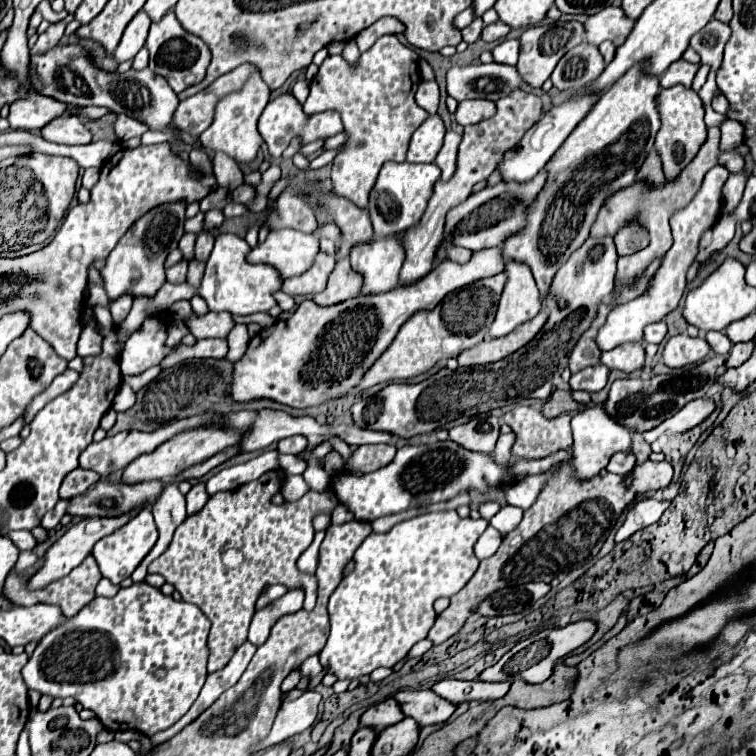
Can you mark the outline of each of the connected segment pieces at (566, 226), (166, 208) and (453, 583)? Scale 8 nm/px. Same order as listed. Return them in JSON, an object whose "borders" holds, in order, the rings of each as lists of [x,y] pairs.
{"borders":[[[[629,68],[613,88],[601,94],[597,104],[591,108],[591,112],[583,118],[583,122],[571,132],[571,136],[563,142],[563,146],[555,152],[555,156],[549,160],[549,164],[543,168],[549,174],[549,180],[541,194],[537,196],[535,204],[529,208],[529,222],[527,228],[515,236],[511,236],[503,244],[503,256],[505,260],[517,260],[521,264],[529,264],[533,278],[537,280],[537,288],[541,296],[545,296],[551,288],[555,270],[561,268],[567,258],[587,240],[589,228],[593,226],[597,212],[605,198],[625,186],[631,186],[635,182],[637,170],[647,158],[647,154],[653,148],[655,134],[661,128],[661,118],[657,110],[657,92],[659,92],[659,78],[649,76],[641,72],[641,68]]],[[[163,204],[141,216],[127,234],[117,242],[113,252],[107,256],[105,266],[99,270],[103,278],[103,288],[107,292],[109,302],[121,298],[123,294],[131,294],[133,298],[153,298],[157,290],[165,284],[165,260],[171,250],[177,248],[179,238],[183,236],[185,222],[185,204]]],[[[455,510],[421,514],[417,518],[397,524],[385,534],[369,534],[353,556],[353,570],[341,580],[329,600],[331,634],[319,654],[321,664],[329,668],[339,680],[353,680],[371,674],[375,668],[391,668],[403,656],[409,654],[413,644],[427,638],[437,614],[433,610],[435,598],[453,596],[459,592],[475,574],[479,560],[473,552],[477,538],[487,528],[487,520],[459,518]]]]}

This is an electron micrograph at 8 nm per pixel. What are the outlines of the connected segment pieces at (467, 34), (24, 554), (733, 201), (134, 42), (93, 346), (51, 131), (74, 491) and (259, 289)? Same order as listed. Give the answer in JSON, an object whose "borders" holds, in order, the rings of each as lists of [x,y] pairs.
{"borders":[[[[475,18],[467,28],[463,28],[461,30],[461,34],[463,34],[463,40],[465,42],[475,42],[475,40],[479,40],[479,34],[481,34],[481,30],[483,30],[483,20],[481,18]]],[[[21,551],[14,569],[18,574],[22,574],[27,568],[37,561],[37,556],[32,551]]],[[[739,172],[739,174],[733,174],[729,176],[729,180],[725,182],[725,188],[723,188],[723,198],[725,200],[725,208],[723,208],[723,214],[729,214],[733,212],[733,208],[737,206],[737,200],[741,200],[741,192],[745,188],[745,174]]],[[[141,10],[135,14],[135,18],[129,22],[129,26],[125,28],[123,32],[123,38],[115,50],[115,58],[119,62],[125,62],[125,60],[131,60],[143,46],[145,46],[145,40],[147,40],[147,30],[149,30],[149,16]]],[[[93,318],[81,332],[81,338],[79,338],[79,344],[77,344],[77,354],[81,358],[87,358],[87,356],[95,356],[100,354],[102,350],[102,336],[97,330],[97,321]]],[[[61,116],[49,122],[41,130],[41,136],[57,144],[89,144],[91,142],[91,132],[83,126],[83,122],[77,116]]],[[[75,468],[73,472],[69,472],[69,476],[65,476],[65,480],[61,484],[61,490],[59,490],[59,496],[63,500],[71,498],[71,496],[77,496],[77,494],[89,490],[93,484],[97,484],[97,480],[99,480],[97,472]]],[[[221,234],[215,238],[215,248],[207,260],[201,286],[197,288],[197,294],[207,302],[209,310],[247,316],[255,312],[267,312],[271,306],[275,306],[273,292],[281,288],[281,278],[277,270],[267,264],[249,264],[245,260],[247,252],[249,246],[239,236]]]]}

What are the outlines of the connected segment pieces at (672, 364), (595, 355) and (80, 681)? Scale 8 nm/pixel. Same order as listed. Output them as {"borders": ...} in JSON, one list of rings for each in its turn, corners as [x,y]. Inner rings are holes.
{"borders":[[[[679,334],[673,336],[671,340],[667,340],[665,348],[663,348],[663,362],[669,368],[683,368],[687,364],[695,364],[701,362],[709,356],[711,348],[705,342],[705,338],[697,336],[691,338],[687,334]]],[[[601,304],[601,308],[597,310],[597,316],[595,316],[591,328],[587,328],[587,330],[583,332],[583,336],[577,340],[577,344],[575,344],[575,348],[573,348],[571,356],[569,356],[569,368],[571,368],[571,372],[577,372],[577,370],[581,370],[581,368],[585,368],[585,366],[599,364],[601,350],[599,350],[597,344],[595,344],[595,334],[597,334],[597,330],[599,330],[599,326],[605,324],[605,318],[607,318],[609,310],[611,310],[609,306]]],[[[139,582],[139,584],[131,584],[129,588],[121,588],[113,598],[95,598],[95,600],[91,600],[77,616],[73,616],[65,624],[59,624],[57,628],[53,628],[53,632],[49,632],[49,636],[41,638],[39,646],[29,656],[29,662],[23,668],[23,680],[25,680],[29,690],[37,690],[41,694],[51,694],[53,698],[73,696],[77,702],[81,702],[83,708],[97,712],[97,718],[101,720],[101,724],[111,732],[133,730],[133,732],[141,732],[145,736],[153,736],[153,734],[173,726],[191,708],[191,704],[197,700],[199,690],[203,688],[205,678],[207,678],[207,658],[209,658],[207,634],[209,634],[209,620],[205,618],[205,614],[197,606],[187,604],[183,600],[175,602],[171,596],[163,596],[159,588],[153,588],[147,582]]]]}

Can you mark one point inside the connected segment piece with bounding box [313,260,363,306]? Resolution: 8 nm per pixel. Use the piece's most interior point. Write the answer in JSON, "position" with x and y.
{"position":[343,283]}

